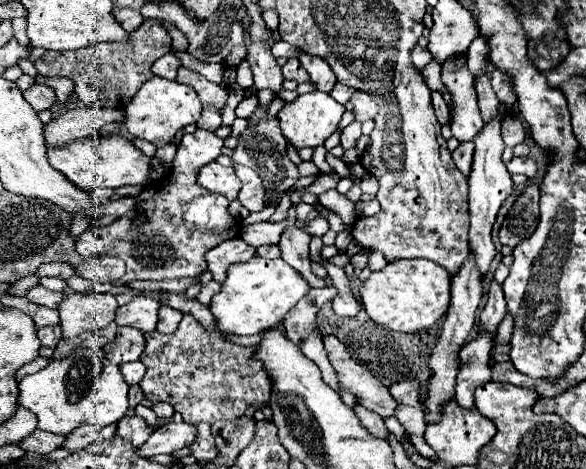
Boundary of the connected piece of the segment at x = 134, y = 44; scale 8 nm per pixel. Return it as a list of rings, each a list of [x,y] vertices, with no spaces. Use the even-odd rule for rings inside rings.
[[[147,18],[135,32],[129,34],[129,40],[123,42],[103,42],[97,46],[67,50],[67,52],[45,52],[43,58],[35,60],[35,68],[41,76],[63,76],[73,80],[75,96],[87,106],[99,108],[125,108],[135,92],[145,84],[147,78],[153,78],[151,64],[171,52],[171,36],[165,26]]]

